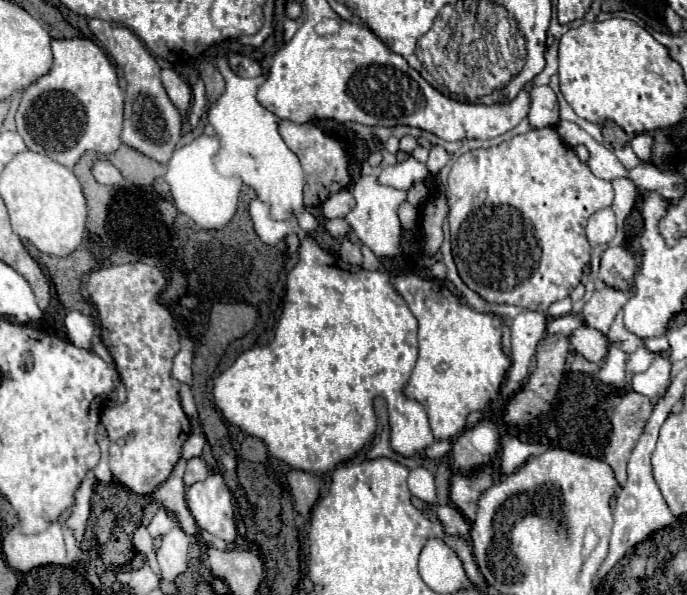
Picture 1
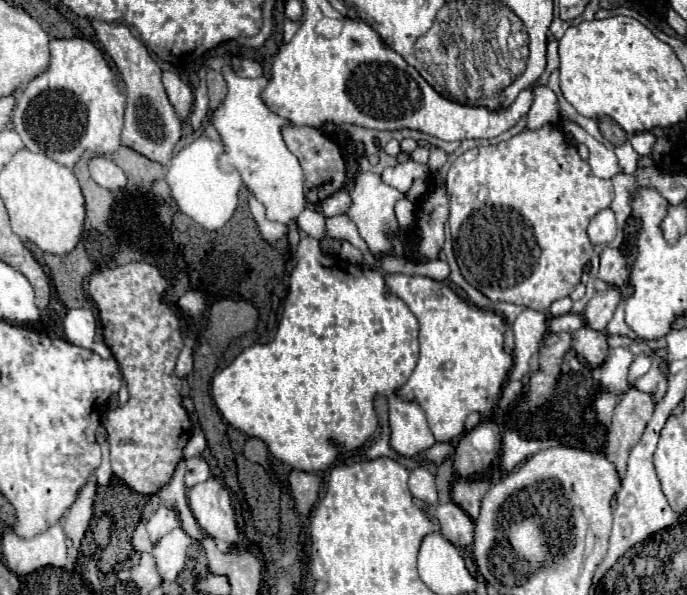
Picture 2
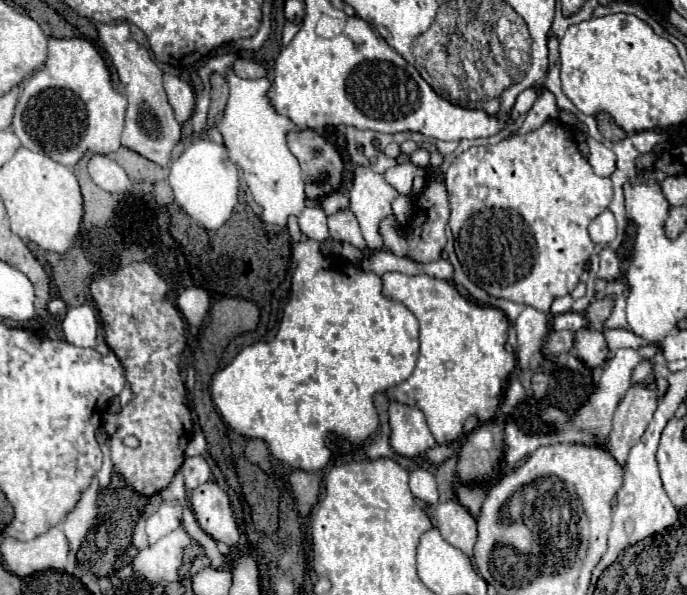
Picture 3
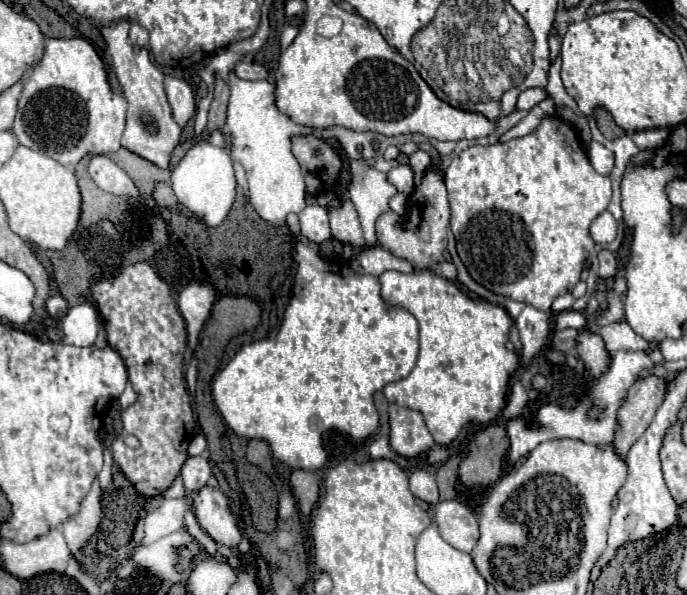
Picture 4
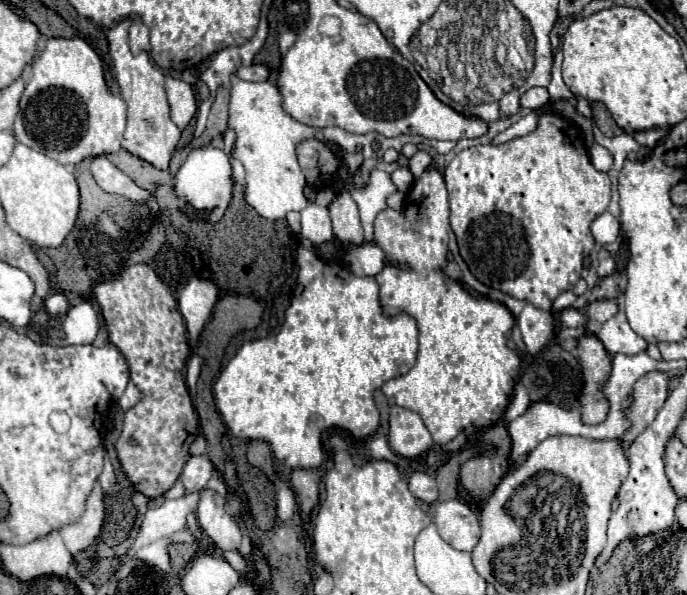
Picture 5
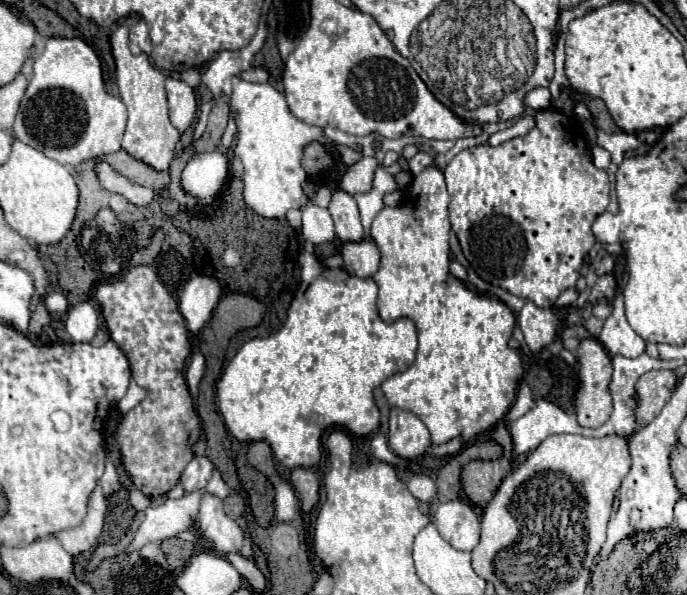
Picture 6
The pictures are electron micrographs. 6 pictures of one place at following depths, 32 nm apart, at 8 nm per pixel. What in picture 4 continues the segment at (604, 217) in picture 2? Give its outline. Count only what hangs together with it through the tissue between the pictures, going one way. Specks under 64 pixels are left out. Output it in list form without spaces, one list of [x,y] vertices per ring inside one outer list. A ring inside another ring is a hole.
[[[602,212],[592,224],[590,224],[590,236],[596,244],[612,242],[616,236],[616,220],[610,212]]]

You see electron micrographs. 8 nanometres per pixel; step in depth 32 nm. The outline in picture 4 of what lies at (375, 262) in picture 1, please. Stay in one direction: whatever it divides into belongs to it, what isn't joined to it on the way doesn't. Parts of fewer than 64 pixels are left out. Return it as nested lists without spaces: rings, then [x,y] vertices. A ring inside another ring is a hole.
[[[344,196],[344,202],[336,212],[330,212],[330,230],[332,238],[352,244],[356,248],[364,248],[364,236],[360,232],[360,220],[356,220],[356,210],[352,208],[352,202]]]

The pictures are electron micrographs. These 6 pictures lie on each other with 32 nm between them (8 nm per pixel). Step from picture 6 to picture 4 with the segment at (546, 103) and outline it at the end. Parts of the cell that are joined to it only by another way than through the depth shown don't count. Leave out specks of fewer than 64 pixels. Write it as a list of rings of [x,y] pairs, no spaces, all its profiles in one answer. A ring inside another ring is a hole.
[[[528,88],[528,90],[524,90],[518,96],[516,110],[530,110],[530,108],[534,108],[540,100],[544,100],[544,96],[546,96],[544,88]]]

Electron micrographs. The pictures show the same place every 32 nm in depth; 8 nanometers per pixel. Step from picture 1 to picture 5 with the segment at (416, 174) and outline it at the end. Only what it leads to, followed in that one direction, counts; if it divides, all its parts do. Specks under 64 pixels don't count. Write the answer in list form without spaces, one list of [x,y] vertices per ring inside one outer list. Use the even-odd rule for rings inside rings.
[[[396,168],[392,174],[390,174],[394,186],[400,190],[400,192],[408,192],[412,182],[414,182],[414,176],[410,172],[410,168]]]

